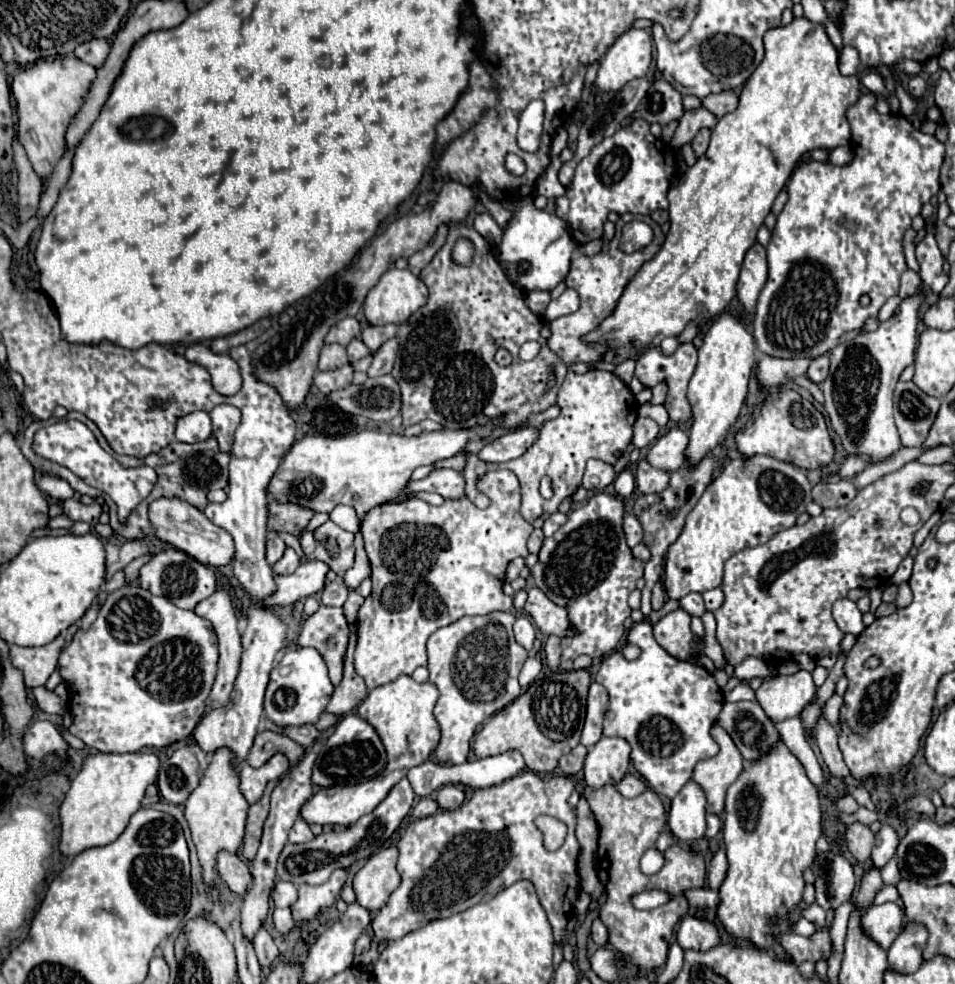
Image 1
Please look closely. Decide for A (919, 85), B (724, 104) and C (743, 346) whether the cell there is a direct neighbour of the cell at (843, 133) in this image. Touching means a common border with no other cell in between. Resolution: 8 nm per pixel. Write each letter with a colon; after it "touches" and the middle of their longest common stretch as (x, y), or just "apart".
A: apart
B: touches (732, 110)
C: touches (717, 315)

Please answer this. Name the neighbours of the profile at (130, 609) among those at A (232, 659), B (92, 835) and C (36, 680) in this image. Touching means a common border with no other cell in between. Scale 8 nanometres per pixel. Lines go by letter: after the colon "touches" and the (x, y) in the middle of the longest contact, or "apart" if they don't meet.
A: touches (217, 650)
B: touches (124, 752)
C: touches (58, 659)

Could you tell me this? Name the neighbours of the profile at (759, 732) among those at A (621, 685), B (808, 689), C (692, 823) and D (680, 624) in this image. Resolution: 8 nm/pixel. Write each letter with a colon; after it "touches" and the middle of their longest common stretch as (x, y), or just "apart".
A: touches (719, 711)
B: touches (764, 711)
C: apart
D: apart

